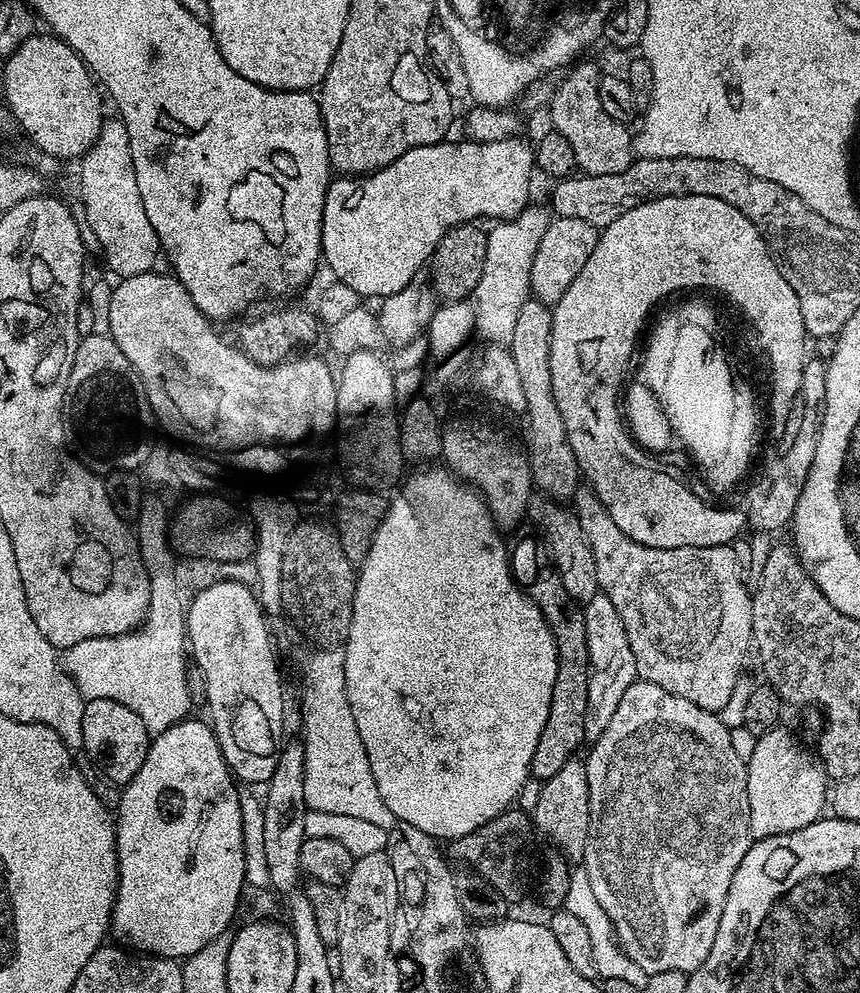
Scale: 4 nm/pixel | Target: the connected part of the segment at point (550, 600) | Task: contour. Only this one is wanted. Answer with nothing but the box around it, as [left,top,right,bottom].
[510,535,588,782]

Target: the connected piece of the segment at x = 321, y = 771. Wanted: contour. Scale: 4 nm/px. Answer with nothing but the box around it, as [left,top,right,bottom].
[300,647,397,830]

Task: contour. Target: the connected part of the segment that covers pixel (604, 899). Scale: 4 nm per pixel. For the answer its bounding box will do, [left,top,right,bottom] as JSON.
[582,679,754,974]

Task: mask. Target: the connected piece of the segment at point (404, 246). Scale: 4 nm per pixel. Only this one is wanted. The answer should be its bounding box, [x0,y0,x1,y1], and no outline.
[322,135,536,298]

